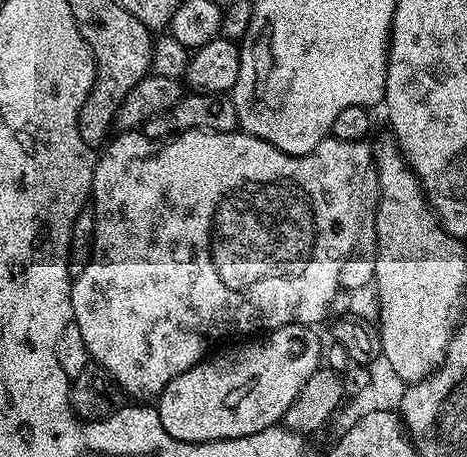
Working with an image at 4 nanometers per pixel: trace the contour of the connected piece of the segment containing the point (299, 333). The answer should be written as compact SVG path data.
M285 325L271 329L265 335L246 339L243 345L234 345L223 353L215 352L196 364L184 375L176 375L168 387L156 399L156 408L164 431L172 439L181 441L223 441L251 437L265 429L275 428L285 418L292 399L304 387L304 383L320 368L324 357L324 341L318 338L319 330L308 325Z

